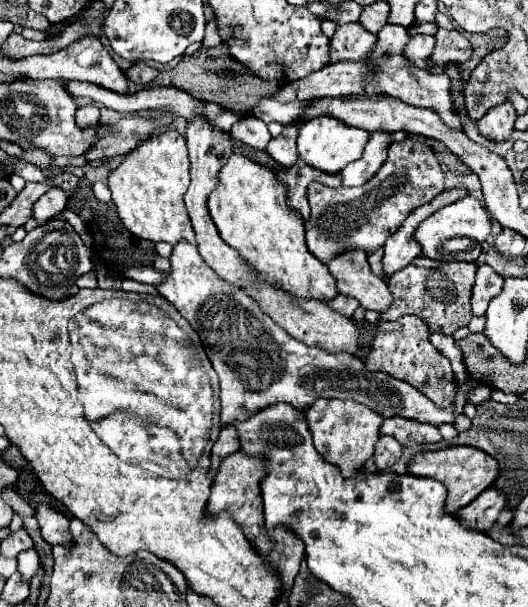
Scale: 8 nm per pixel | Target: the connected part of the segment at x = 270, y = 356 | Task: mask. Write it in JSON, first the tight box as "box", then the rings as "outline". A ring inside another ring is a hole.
{"box":[155,241,472,425],"outline":[[[187,241],[175,245],[171,255],[171,275],[155,287],[157,293],[165,297],[201,337],[205,353],[219,375],[223,425],[249,419],[255,411],[267,409],[275,403],[289,403],[295,409],[301,409],[319,397],[353,399],[375,409],[375,413],[385,419],[405,417],[421,423],[443,425],[455,423],[455,415],[463,411],[467,403],[466,394],[472,390],[469,380],[465,380],[458,385],[457,403],[441,409],[409,383],[387,373],[365,371],[363,361],[353,355],[327,353],[293,339],[269,315],[265,315],[255,299],[251,299],[243,289],[219,279],[219,275],[215,275],[215,271],[203,261],[197,247]],[[305,367],[311,369],[311,375],[301,375],[301,369]]]}

